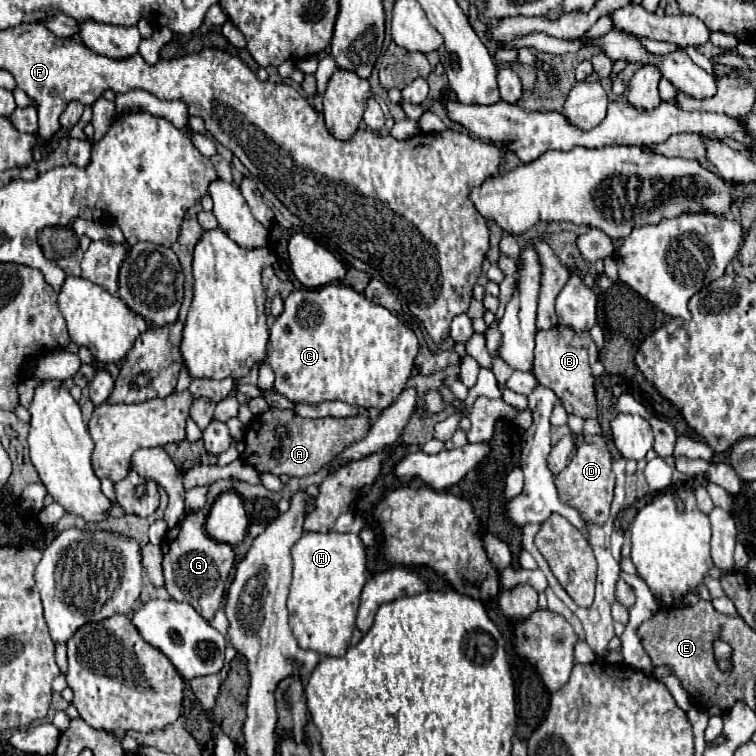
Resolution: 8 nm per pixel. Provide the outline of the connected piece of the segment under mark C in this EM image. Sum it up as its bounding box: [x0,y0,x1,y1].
[268,285,418,409]

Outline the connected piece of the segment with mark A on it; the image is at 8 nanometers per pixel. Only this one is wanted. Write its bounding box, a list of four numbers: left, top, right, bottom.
[242,409,370,477]

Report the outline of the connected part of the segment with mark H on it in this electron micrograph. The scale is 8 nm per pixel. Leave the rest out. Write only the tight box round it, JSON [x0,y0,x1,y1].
[288,533,366,657]

